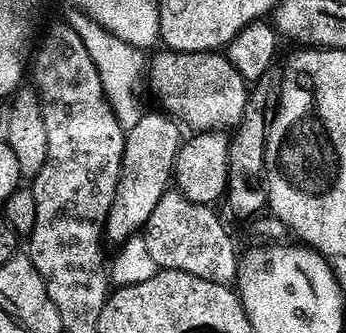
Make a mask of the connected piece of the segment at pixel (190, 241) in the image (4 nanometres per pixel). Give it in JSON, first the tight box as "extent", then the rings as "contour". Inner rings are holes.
{"extent":[142,190,241,285],"contour":[[[179,190],[168,191],[142,233],[157,269],[193,274],[215,285],[233,285],[239,277],[241,257],[236,256],[236,244],[216,211],[215,207],[190,202]]]}

